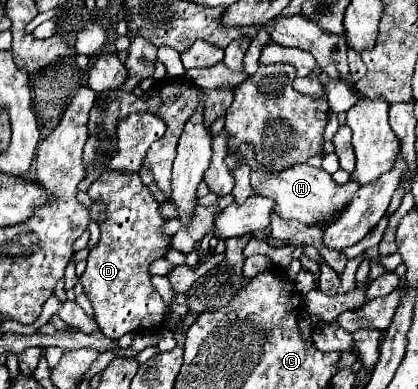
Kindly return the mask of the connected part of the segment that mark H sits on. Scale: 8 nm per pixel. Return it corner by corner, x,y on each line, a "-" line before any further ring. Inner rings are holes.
241,146
239,154
243,156
245,164
251,166
253,174
251,174
251,184
257,190
257,194
273,198
275,200
275,210
281,218
285,220
299,220
301,224
331,224
333,220
337,220
337,216
341,216
341,212
345,212
345,208
349,206
349,200
353,198
353,194
357,192
359,184
357,182
347,182
347,184
335,184
331,174
327,174
321,168
313,168
309,164
295,164
293,168
281,172
281,174
269,174
261,168
257,168
255,160
253,160
253,146

